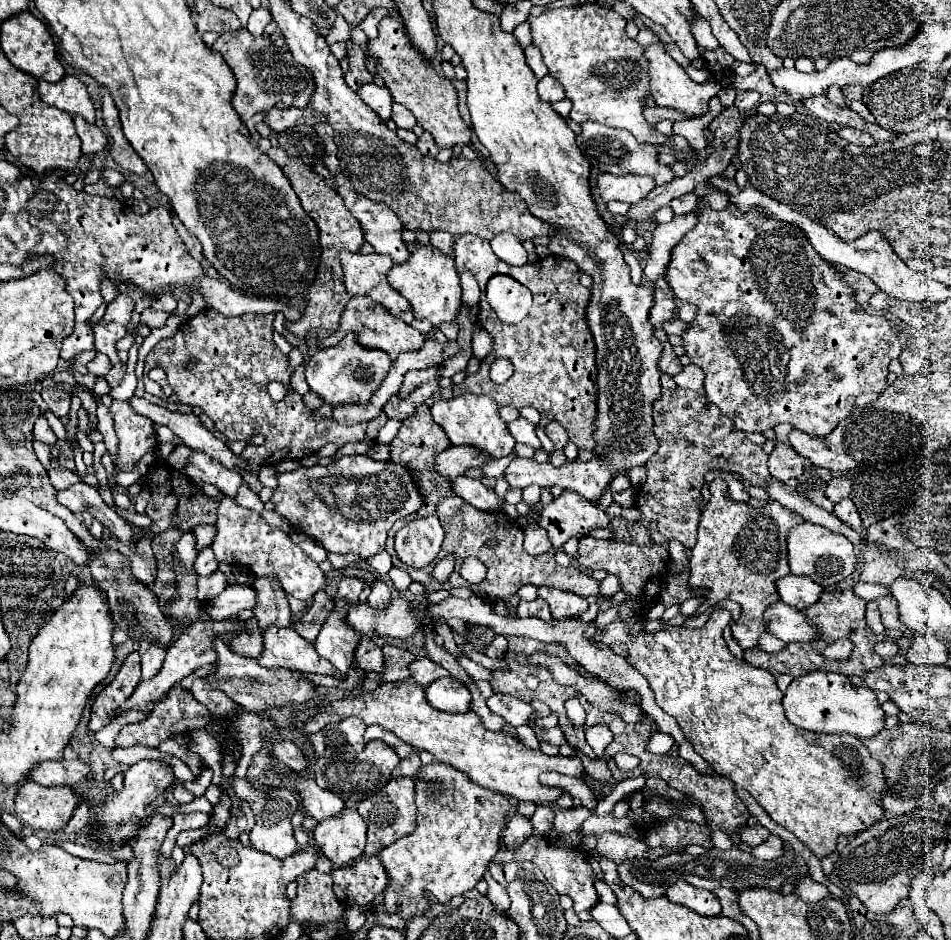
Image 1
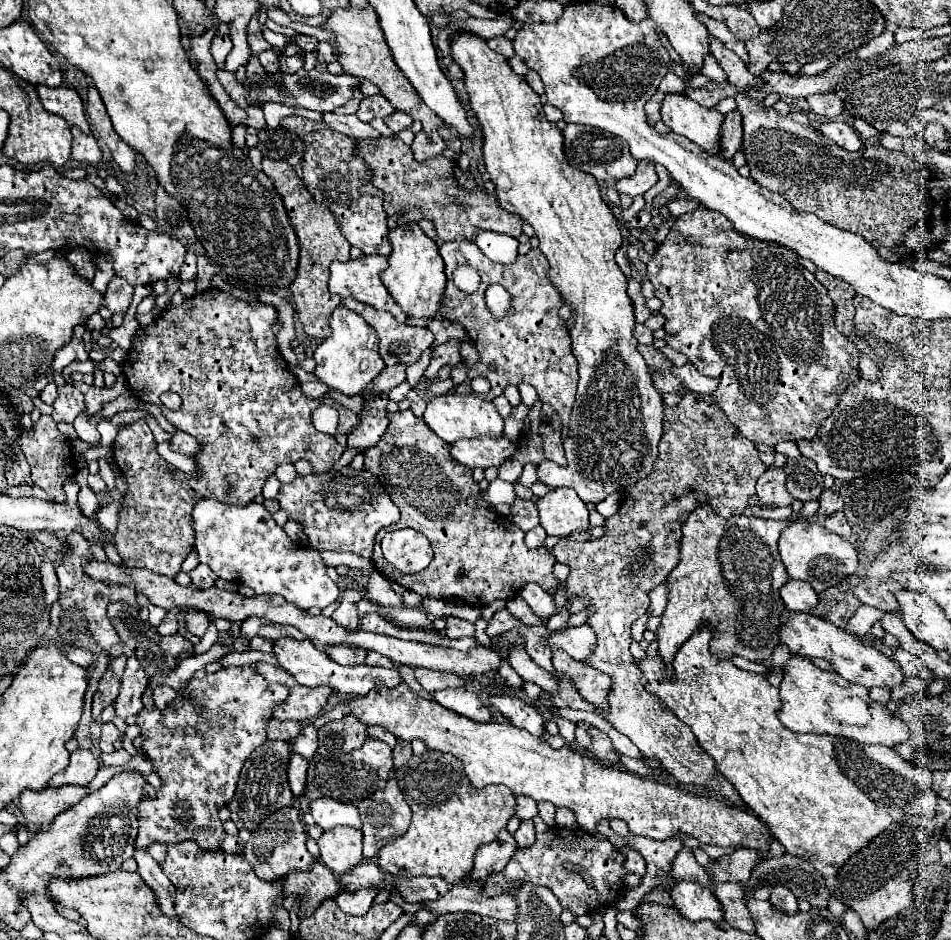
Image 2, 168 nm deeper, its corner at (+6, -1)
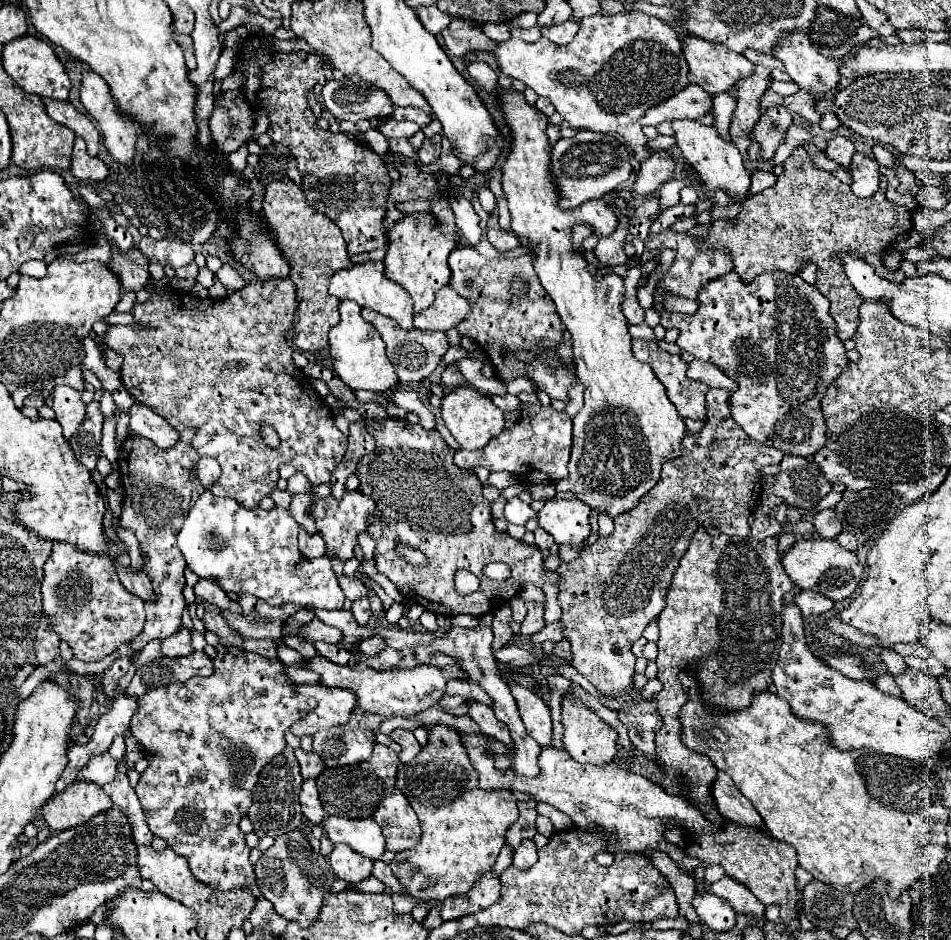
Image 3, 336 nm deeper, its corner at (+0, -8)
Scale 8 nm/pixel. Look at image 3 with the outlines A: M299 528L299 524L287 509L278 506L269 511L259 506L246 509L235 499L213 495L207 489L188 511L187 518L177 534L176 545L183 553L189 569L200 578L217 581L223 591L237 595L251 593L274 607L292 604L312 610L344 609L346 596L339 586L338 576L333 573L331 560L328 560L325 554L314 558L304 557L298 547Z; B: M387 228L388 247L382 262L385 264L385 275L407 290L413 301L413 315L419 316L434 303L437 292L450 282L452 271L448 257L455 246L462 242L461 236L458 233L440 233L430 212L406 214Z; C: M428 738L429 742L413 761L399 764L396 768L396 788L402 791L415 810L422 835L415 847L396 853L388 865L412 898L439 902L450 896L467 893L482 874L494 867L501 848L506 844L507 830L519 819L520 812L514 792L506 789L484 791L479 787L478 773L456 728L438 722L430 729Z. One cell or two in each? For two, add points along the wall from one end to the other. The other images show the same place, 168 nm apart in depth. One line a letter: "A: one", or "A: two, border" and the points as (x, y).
A: one
B: one
C: one

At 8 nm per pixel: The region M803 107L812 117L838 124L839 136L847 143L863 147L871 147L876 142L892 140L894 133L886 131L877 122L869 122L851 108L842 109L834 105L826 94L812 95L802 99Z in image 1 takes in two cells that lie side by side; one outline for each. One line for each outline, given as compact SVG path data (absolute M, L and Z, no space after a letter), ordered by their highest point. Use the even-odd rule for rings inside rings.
M826 94L812 95L812 97L802 99L801 103L812 117L838 124L838 127L853 127L865 131L873 136L876 142L889 141L894 136L894 133L886 131L877 122L869 122L863 119L851 108L842 109L839 105L834 105L826 97Z
M840 126L838 127L839 136L845 139L847 143L863 147L871 147L876 145L876 139L865 131L855 129L853 127Z

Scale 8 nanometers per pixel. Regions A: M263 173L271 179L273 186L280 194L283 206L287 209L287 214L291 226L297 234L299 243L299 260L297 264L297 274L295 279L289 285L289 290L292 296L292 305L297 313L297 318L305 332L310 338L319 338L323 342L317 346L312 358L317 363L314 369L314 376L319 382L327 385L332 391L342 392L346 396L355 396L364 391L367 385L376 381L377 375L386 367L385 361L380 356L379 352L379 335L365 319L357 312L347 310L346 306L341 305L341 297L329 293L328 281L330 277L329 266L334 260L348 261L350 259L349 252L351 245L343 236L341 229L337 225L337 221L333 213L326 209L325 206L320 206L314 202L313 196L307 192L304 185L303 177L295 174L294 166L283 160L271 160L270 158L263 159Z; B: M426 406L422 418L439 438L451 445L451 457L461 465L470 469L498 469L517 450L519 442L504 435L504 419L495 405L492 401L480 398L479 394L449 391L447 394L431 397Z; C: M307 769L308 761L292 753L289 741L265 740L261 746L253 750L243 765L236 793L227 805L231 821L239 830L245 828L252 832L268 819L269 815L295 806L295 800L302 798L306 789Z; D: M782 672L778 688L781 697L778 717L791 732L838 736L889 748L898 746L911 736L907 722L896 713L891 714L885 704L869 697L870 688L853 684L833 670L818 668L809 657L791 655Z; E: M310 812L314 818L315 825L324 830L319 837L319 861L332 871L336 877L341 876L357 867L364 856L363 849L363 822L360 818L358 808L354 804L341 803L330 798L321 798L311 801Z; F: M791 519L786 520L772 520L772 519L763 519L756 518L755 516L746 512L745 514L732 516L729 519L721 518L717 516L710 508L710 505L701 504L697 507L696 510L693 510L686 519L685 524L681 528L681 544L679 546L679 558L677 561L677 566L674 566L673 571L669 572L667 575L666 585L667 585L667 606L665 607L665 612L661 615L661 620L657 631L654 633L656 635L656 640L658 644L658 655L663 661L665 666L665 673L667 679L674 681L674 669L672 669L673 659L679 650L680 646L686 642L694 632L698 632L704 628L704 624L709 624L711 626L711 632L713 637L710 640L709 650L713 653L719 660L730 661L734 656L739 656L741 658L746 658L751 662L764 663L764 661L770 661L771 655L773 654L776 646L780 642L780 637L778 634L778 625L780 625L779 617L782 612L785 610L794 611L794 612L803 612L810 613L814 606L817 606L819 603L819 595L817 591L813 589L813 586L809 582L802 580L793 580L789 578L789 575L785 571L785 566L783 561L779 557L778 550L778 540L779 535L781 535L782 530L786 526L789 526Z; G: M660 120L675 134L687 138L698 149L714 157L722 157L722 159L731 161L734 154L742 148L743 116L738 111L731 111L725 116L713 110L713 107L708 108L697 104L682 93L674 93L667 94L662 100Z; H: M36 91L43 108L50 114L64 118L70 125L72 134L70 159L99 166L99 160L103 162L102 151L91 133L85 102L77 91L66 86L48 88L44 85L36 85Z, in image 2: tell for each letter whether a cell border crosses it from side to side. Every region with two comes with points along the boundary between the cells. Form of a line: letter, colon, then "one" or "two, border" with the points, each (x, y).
A: two, border (339, 303), (329, 314), (327, 319), (329, 332), (322, 339)
B: two, border (503, 435), (499, 437), (480, 435), (478, 437), (462, 438), (451, 445)
C: two, border (292, 753), (287, 766), (287, 779), (295, 799)
D: one
E: two, border (324, 831), (337, 825), (350, 826), (361, 831)
F: two, border (789, 578), (778, 590), (786, 609)
G: two, border (725, 116), (721, 125), (721, 156)
H: two, border (70, 126), (74, 125), (83, 133), (91, 135)

